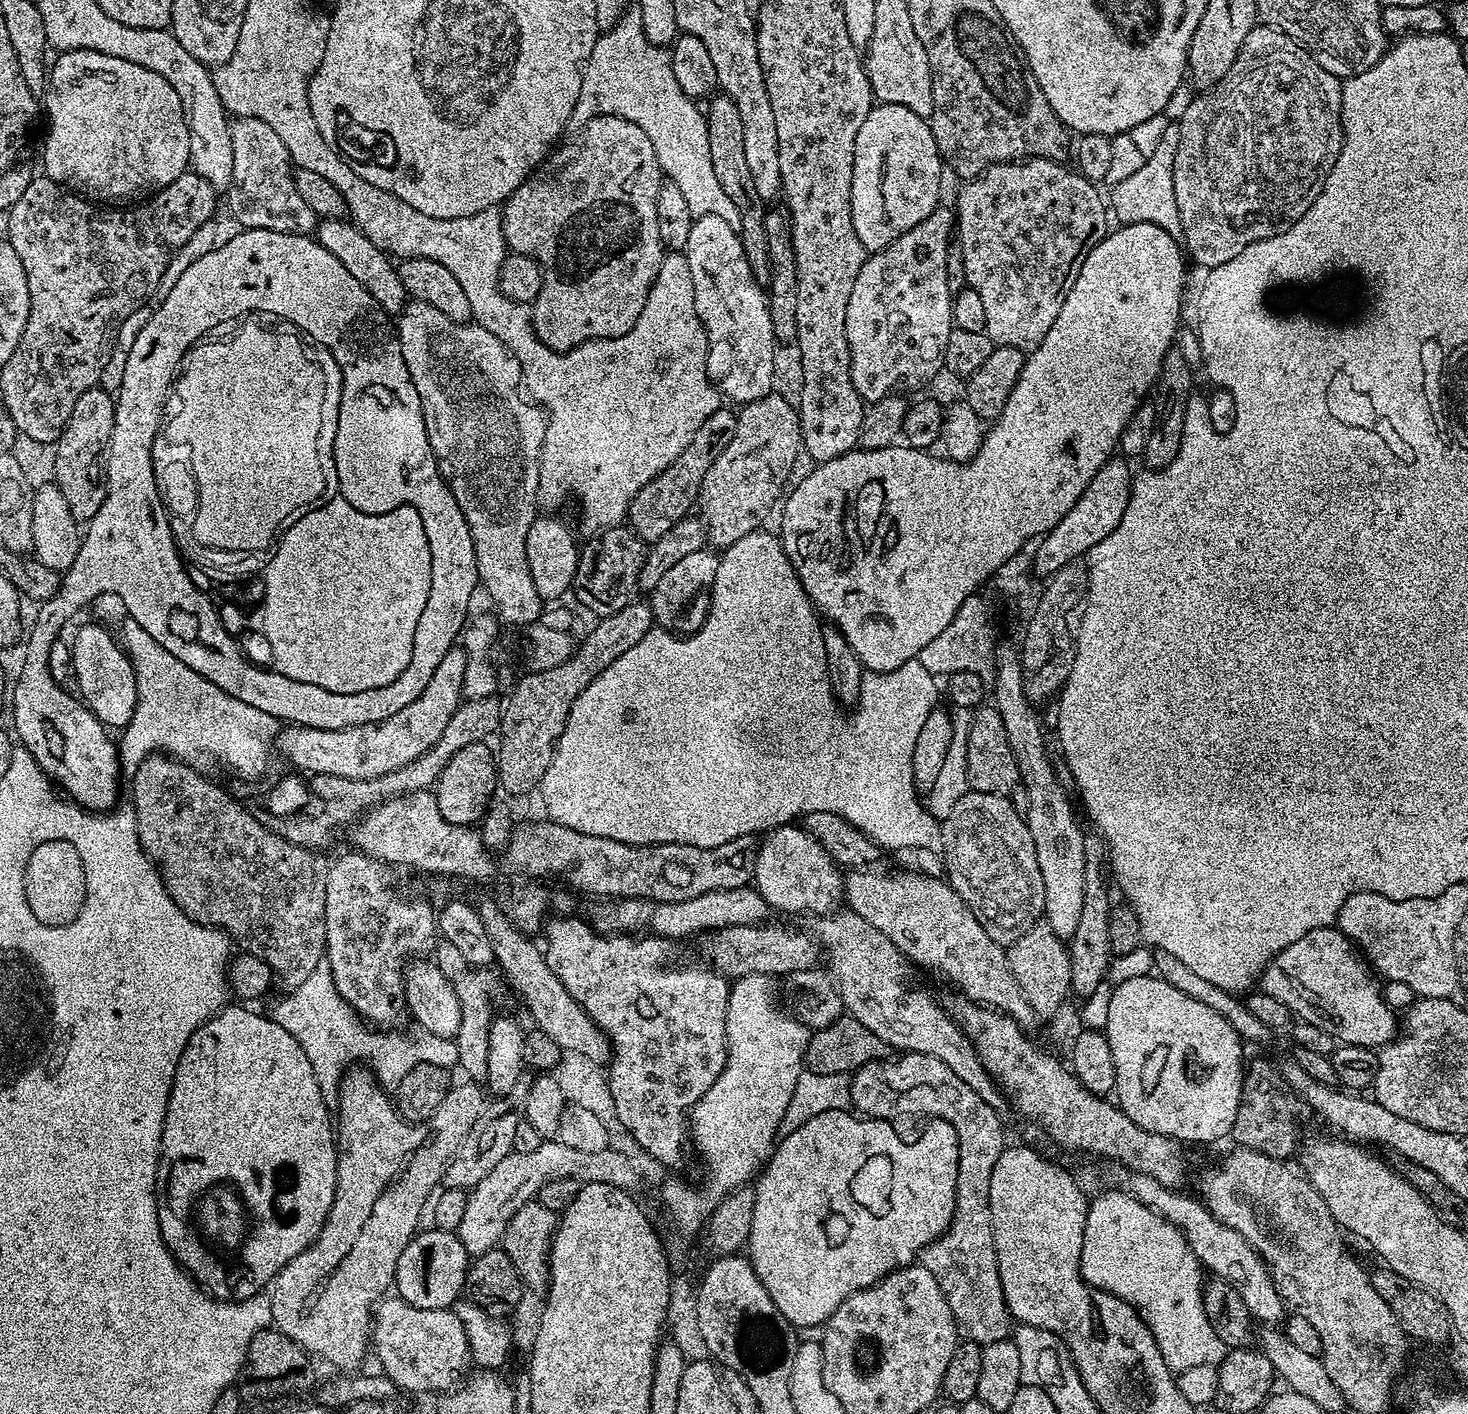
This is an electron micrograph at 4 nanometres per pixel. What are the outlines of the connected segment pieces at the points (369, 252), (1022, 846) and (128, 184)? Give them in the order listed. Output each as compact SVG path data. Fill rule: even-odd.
M342 218L338 220L321 219L316 225L315 239L323 248L330 250L330 254L334 254L334 258L338 258L338 262L342 262L342 266L346 266L346 270L354 274L354 278L358 278L358 282L371 294L374 302L383 308L385 313L403 313L410 297L404 288L397 265L390 259L389 253L378 247L359 227L345 222L347 221Z
M969 791L960 801L956 800L953 812L943 821L947 879L952 888L975 912L982 926L988 929L994 942L1007 945L1026 935L1041 923L1046 906L1046 882L1042 882L1042 866L1038 866L1036 839L1030 830L1025 813L1020 812L999 792Z
M74 50L61 52L55 57L56 65L51 65L47 73L47 91L42 96L42 108L48 111L48 137L44 140L43 175L48 179L64 185L86 200L99 202L104 206L128 206L133 202L143 202L156 193L161 192L170 182L184 175L190 168L190 130L186 126L186 118L182 110L182 102L178 102L178 93L162 78L162 74L154 74L147 66L138 66L134 62L126 62L126 58L114 58L110 54L102 54L94 50Z

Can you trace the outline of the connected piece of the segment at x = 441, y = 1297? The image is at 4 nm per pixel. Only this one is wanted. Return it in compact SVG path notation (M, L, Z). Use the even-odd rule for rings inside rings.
M431 1231L413 1236L402 1250L396 1263L394 1292L399 1299L422 1310L451 1309L461 1299L460 1291L469 1283L470 1257L456 1232Z

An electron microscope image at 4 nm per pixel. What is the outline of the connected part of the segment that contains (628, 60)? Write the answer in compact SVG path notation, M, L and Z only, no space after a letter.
M629 11L626 22L621 23L615 30L596 37L594 50L588 55L588 61L583 66L582 87L584 87L584 92L588 92L588 80L592 80L592 84L596 84L596 88L592 88L592 100L600 100L600 92L608 92L608 116L626 118L645 132L646 138L650 138L654 146L654 154L658 154L661 173L682 190L682 195L686 198L693 217L718 215L733 226L739 225L741 210L727 196L721 183L718 182L717 175L714 174L710 145L707 141L705 113L701 109L696 109L697 101L688 97L681 86L678 86L669 53L663 47L652 45L644 36L639 11Z

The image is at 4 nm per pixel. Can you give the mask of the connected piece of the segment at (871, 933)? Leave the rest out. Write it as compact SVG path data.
M842 911L835 913L834 918L836 920L832 920L834 918L824 918L819 921L821 924L818 940L826 953L826 960L828 956L829 962L832 963L830 971L844 999L845 1009L854 1019L862 1022L862 1026L866 1026L866 1030L874 1030L874 1034L878 1034L880 1041L889 1049L922 1052L946 1062L946 1066L950 1066L950 1070L954 1070L954 1074L958 1074L974 1091L987 1094L986 1099L989 1104L999 1105L999 1100L1002 1100L1001 1093L999 1091L988 1093L991 1088L994 1088L994 1081L981 1062L980 1056L976 1053L972 1041L964 1035L963 1028L930 993L923 992L922 989L915 988L914 985L907 984L904 981L904 960L906 961L906 956L901 949L901 953L896 949L899 948L897 941L887 936L882 930L870 926L870 922L866 922L866 918L862 918L856 912Z

